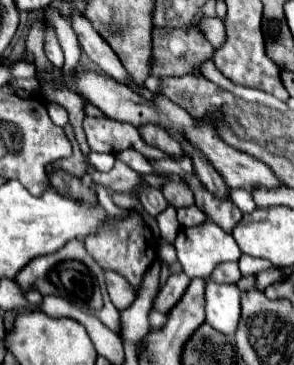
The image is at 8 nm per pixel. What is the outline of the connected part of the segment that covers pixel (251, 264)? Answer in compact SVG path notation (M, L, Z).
M241 255L239 259L239 269L241 269L241 275L251 275L251 273L259 273L263 269L271 269L273 263L269 261L263 261L263 259L253 259L251 255Z

